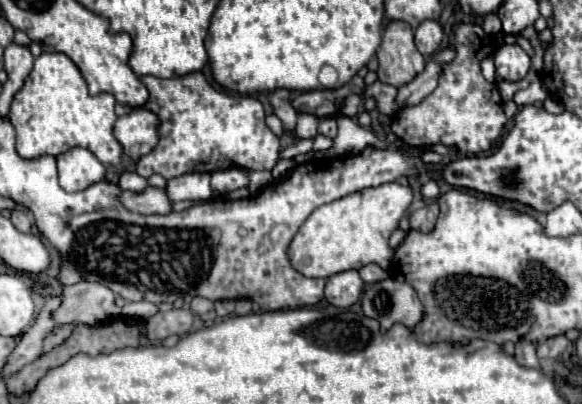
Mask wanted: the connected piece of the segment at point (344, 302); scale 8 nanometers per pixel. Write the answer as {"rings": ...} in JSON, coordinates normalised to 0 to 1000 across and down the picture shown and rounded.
{"rings":[[[613,668],[582,673],[562,688],[558,743],[579,762],[596,762],[617,743],[620,718],[624,718],[624,693],[617,688]]]}

